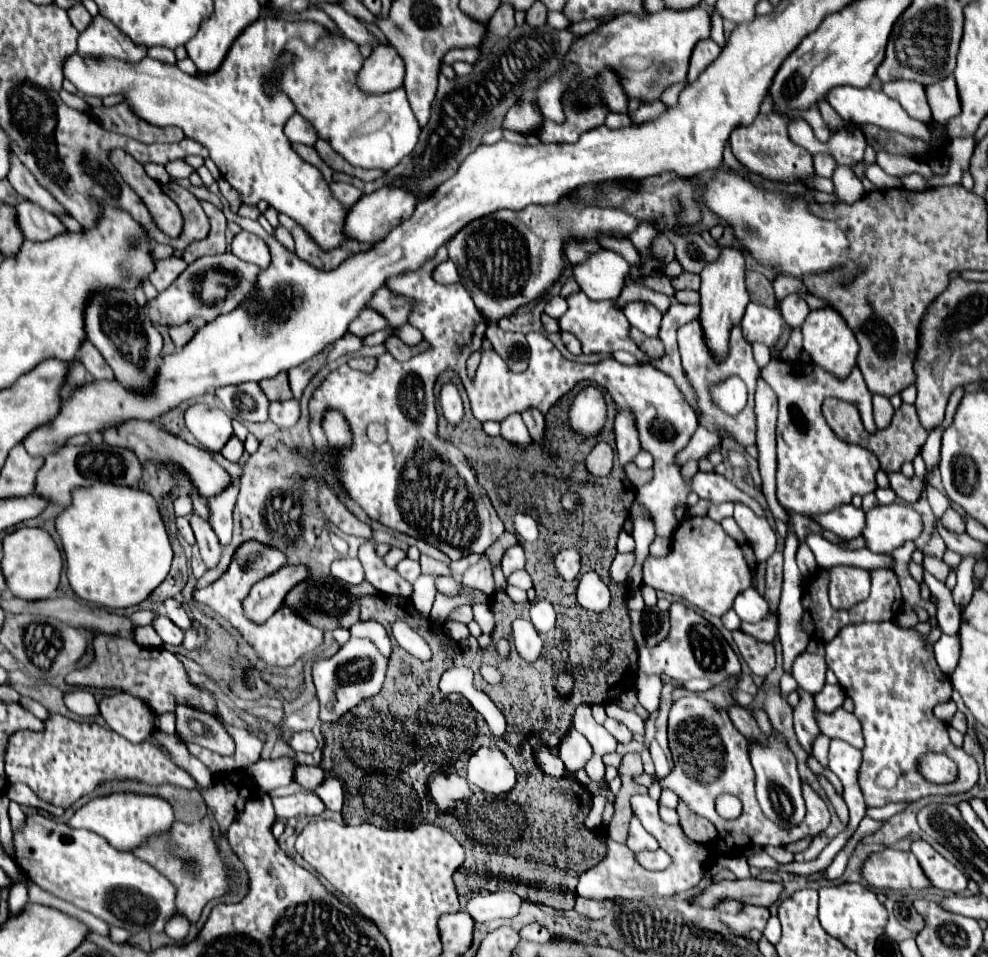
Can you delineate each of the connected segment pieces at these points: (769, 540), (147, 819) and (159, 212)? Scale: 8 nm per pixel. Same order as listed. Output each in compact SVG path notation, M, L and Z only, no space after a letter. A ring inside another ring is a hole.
M736 504L734 510L736 510L734 512L736 524L742 528L746 538L752 542L752 548L754 548L754 554L756 554L756 562L758 564L766 562L776 550L776 534L772 530L772 526L764 518L756 516L744 504Z
M118 792L110 796L98 796L92 798L88 804L84 804L66 824L72 828L86 828L94 834L108 840L110 846L116 850L132 850L142 840L168 832L174 822L172 806L160 798L160 796L148 796L148 794L132 794L132 792Z
M112 150L112 164L118 168L122 178L130 184L130 188L142 198L142 202L150 208L154 222L168 236L178 236L182 230L182 216L178 206L160 190L160 184L154 182L140 162L136 162L124 150Z

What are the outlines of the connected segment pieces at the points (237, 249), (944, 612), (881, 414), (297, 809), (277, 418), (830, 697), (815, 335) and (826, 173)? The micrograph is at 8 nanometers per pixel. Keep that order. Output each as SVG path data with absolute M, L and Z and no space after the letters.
M242 230L240 234L236 234L230 244L230 252L240 260L258 266L260 270L266 270L270 266L270 252L266 242L252 232Z
M924 574L924 582L928 584L932 596L936 598L936 618L942 634L956 634L960 628L960 610L956 608L950 590L944 582L936 580L932 574Z
M876 394L874 396L874 420L876 420L878 430L884 430L892 422L892 416L894 416L894 408L890 400L886 396Z
M298 792L286 798L274 798L274 810L282 818L292 818L292 816L314 818L324 812L324 804L316 798L314 792Z
M292 398L292 400L286 400L286 402L270 402L268 416L278 428L294 426L298 422L298 418L300 418L298 400Z
M826 684L824 690L820 694L814 696L814 704L816 704L816 710L818 712L824 712L824 714L832 714L834 710L838 710L844 702L844 690L840 686L832 686L832 684Z
M822 308L822 310L812 310L802 324L802 334L804 334L804 350L810 354L812 362L836 376L838 380L848 378L850 370L856 366L856 356L858 356L858 342L844 318L832 310L832 308Z
M818 154L818 156L814 156L814 168L816 168L816 174L818 176L830 178L832 172L834 172L834 168L836 168L836 164L834 164L832 158L828 158L824 154Z

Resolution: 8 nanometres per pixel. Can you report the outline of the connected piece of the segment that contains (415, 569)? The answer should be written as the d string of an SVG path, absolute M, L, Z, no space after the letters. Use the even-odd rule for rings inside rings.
M404 558L404 560L400 560L400 562L398 562L396 572L398 572L400 576L404 576L408 582L414 582L414 580L420 576L420 564L418 564L418 562L414 562L414 560Z

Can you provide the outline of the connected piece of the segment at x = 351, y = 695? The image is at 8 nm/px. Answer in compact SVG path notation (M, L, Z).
M350 638L334 656L320 658L312 664L312 680L316 686L316 698L320 702L320 720L322 722L336 722L340 720L350 708L358 706L362 700L372 698L380 692L384 684L388 660L380 656L376 646L368 640Z

